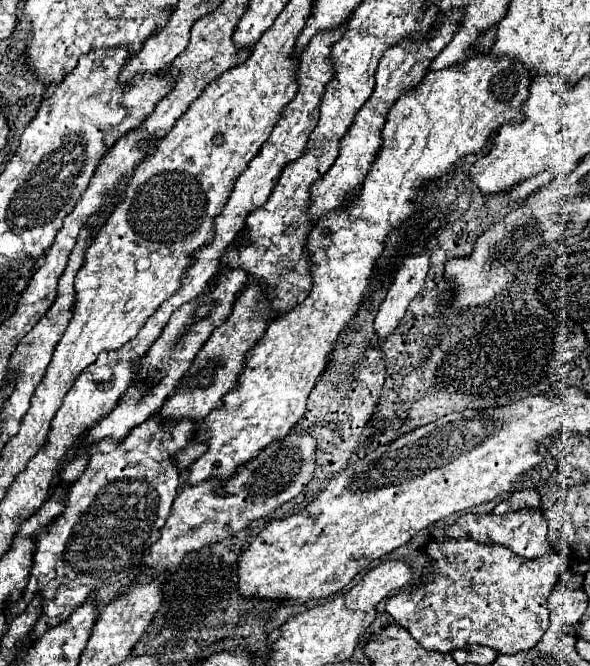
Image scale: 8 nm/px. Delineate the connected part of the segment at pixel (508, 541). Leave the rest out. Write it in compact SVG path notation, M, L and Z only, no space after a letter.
M516 510L506 514L462 514L452 526L446 528L448 538L456 540L476 540L480 544L500 544L524 558L540 558L550 552L550 544L546 540L546 518L544 510Z

